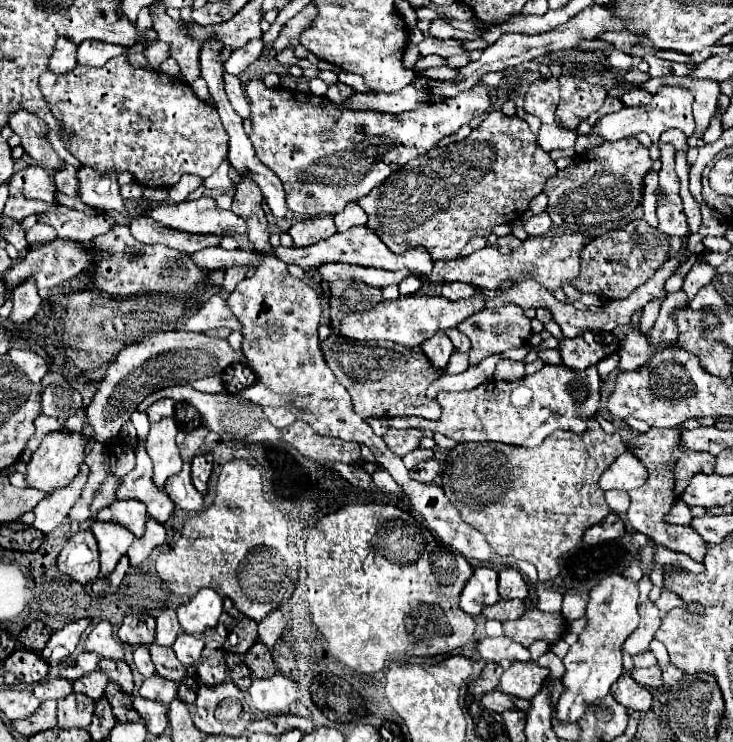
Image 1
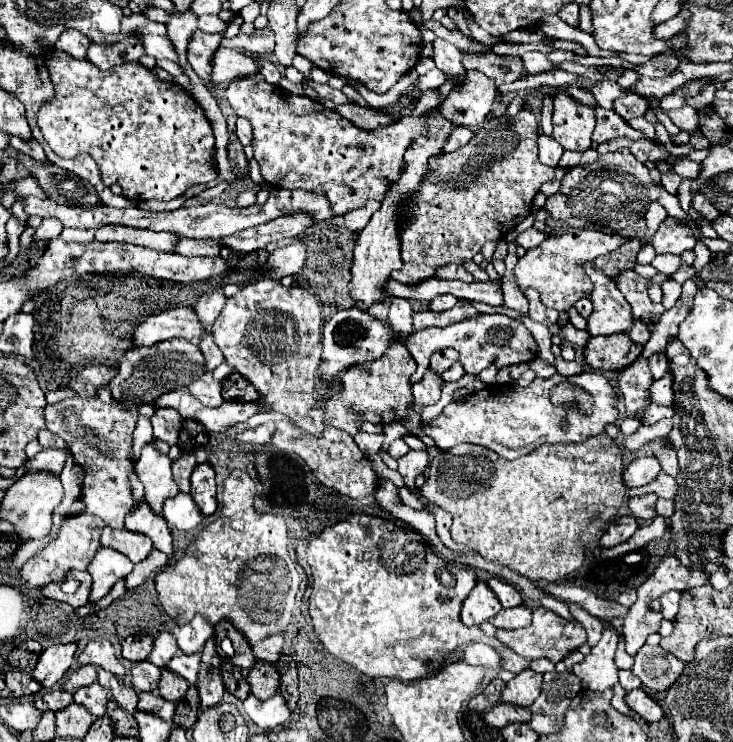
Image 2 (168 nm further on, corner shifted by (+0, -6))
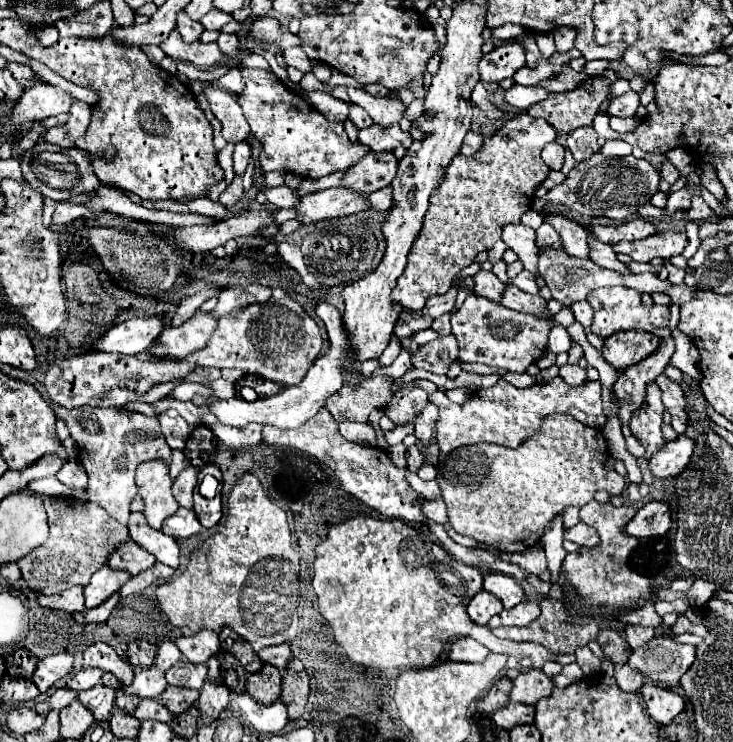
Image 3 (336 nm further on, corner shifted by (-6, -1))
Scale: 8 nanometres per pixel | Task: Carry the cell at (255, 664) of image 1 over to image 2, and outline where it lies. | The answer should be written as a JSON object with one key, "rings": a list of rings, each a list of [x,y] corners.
{"rings":[[[257,660],[253,668],[247,672],[247,682],[251,686],[251,694],[259,700],[267,700],[277,694],[279,690],[279,672],[273,664],[265,664],[263,660]]]}

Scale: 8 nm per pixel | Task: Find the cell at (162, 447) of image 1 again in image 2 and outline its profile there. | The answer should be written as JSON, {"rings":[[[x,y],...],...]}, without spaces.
{"rings":[[[147,444],[137,460],[137,476],[145,488],[145,502],[153,512],[161,514],[165,500],[177,496],[179,492],[177,484],[171,478],[173,474],[169,456],[157,452],[151,444]]]}

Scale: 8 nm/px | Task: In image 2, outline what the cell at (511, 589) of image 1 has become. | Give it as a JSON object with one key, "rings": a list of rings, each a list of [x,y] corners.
{"rings":[[[489,578],[487,586],[495,592],[495,596],[499,598],[503,608],[513,608],[513,606],[521,606],[523,604],[521,594],[517,592],[517,588],[513,588],[513,584],[503,582],[501,578]]]}

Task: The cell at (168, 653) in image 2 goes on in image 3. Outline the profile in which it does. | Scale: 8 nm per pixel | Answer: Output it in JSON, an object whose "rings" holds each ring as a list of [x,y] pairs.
{"rings":[[[163,641],[157,647],[157,657],[155,657],[155,665],[163,671],[167,671],[169,667],[177,665],[181,661],[181,651],[175,647],[173,641]]]}

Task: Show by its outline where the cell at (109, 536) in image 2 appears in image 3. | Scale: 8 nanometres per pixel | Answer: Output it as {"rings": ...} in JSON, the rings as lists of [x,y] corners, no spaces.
{"rings":[[[127,539],[127,543],[123,543],[123,547],[115,551],[115,555],[111,555],[109,563],[113,569],[123,569],[129,571],[131,575],[137,575],[147,567],[151,567],[155,563],[155,557],[143,551],[143,547],[139,547],[133,539]]]}

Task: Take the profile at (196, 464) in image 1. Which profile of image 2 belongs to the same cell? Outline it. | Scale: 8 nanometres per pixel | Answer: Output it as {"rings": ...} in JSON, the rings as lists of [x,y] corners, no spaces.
{"rings":[[[207,462],[197,464],[191,474],[191,498],[195,500],[195,504],[199,506],[203,516],[211,516],[217,508],[215,472]]]}

